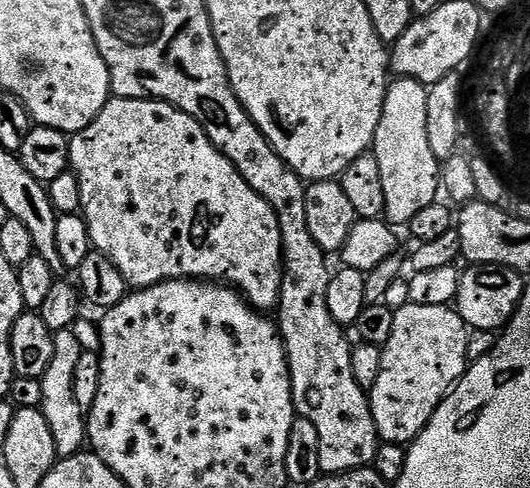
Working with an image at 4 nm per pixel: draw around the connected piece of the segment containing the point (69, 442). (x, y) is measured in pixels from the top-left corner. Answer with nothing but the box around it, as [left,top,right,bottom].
[39,329,89,459]

